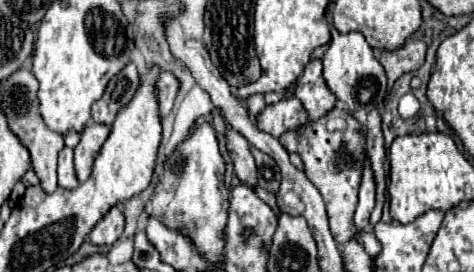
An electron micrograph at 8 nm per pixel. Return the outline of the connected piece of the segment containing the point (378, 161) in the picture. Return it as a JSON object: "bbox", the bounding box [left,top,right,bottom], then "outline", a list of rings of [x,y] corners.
{"bbox":[366,109,386,227],"outline":[[[378,109],[368,113],[366,129],[368,129],[368,133],[366,133],[366,149],[368,149],[372,171],[374,171],[374,179],[376,179],[376,207],[374,207],[374,213],[370,217],[370,225],[374,227],[380,221],[380,215],[382,215],[384,191],[386,191],[386,177],[384,177],[386,151],[384,151],[384,137],[382,137],[382,129],[380,129]]]}

